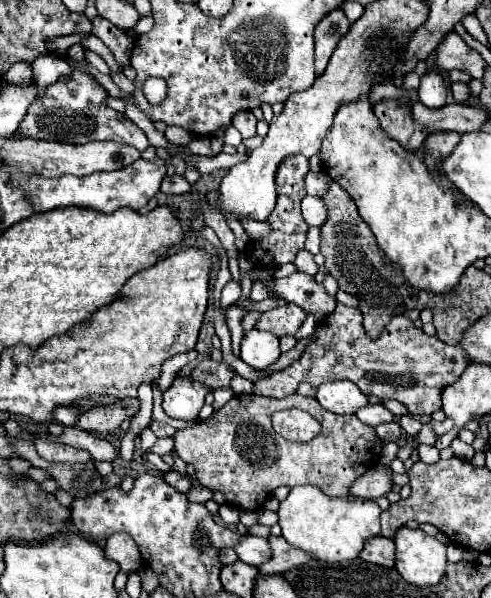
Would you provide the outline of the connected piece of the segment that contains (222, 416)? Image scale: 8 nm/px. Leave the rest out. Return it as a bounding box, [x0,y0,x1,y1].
[174,393,382,511]

